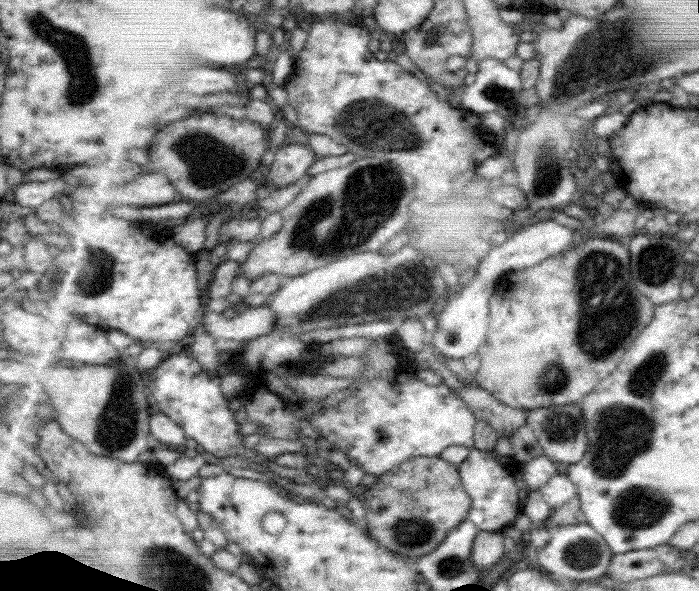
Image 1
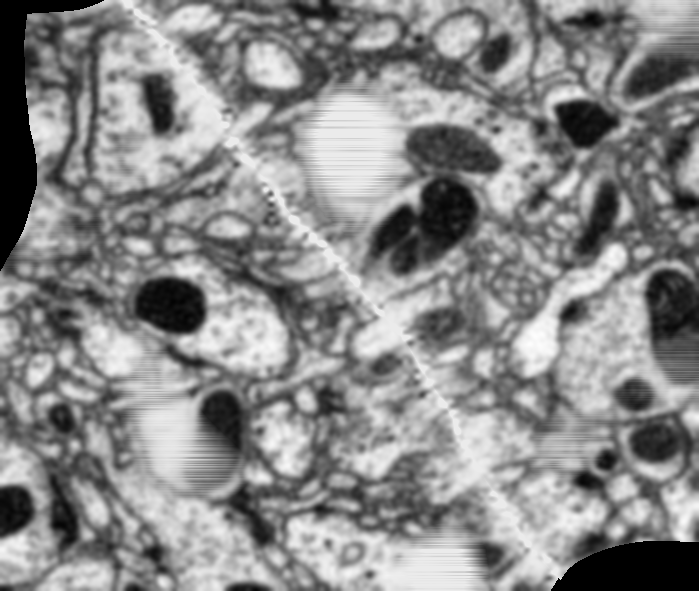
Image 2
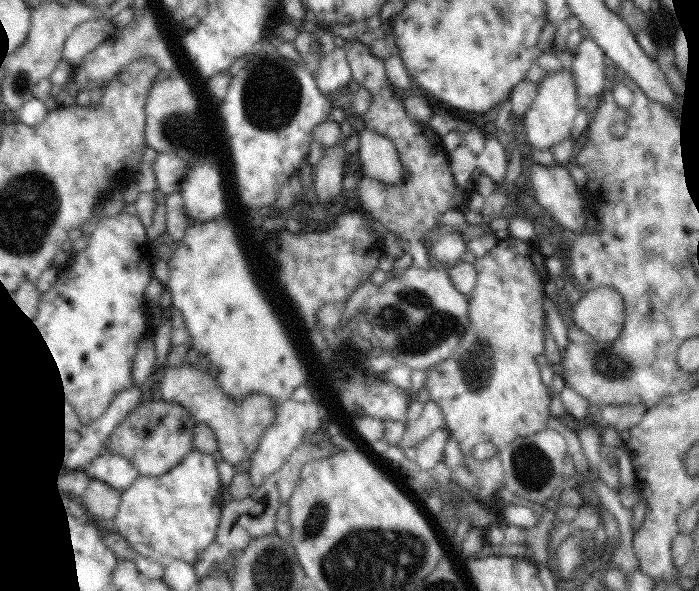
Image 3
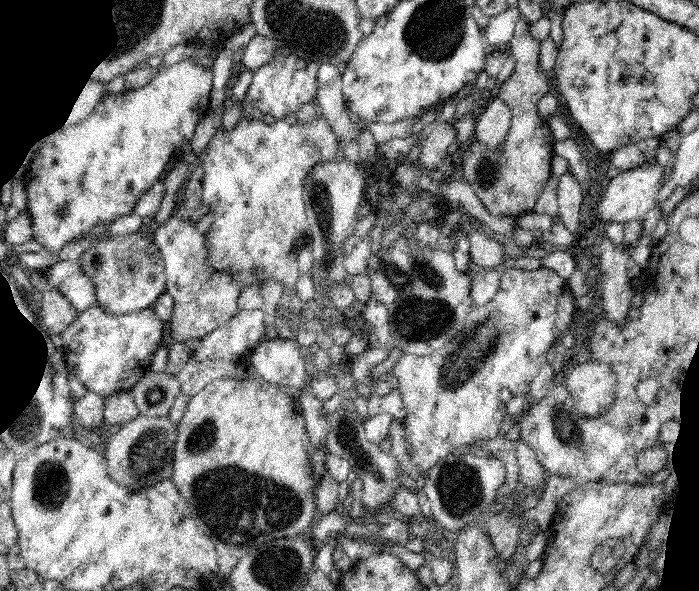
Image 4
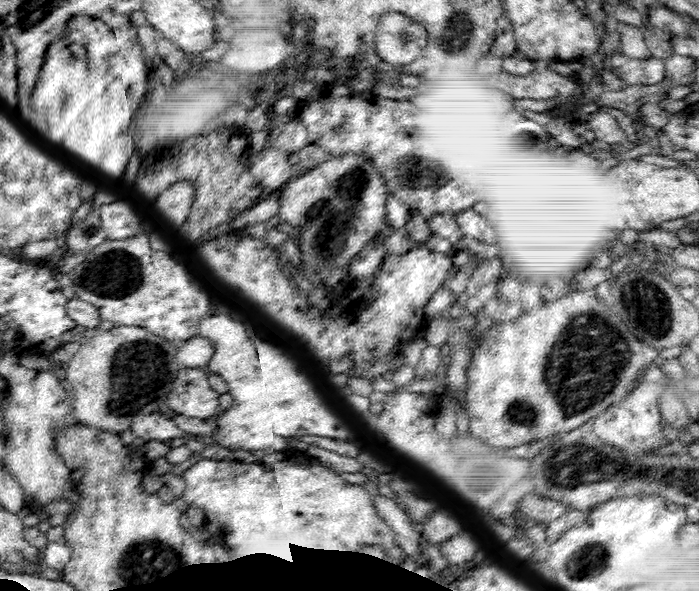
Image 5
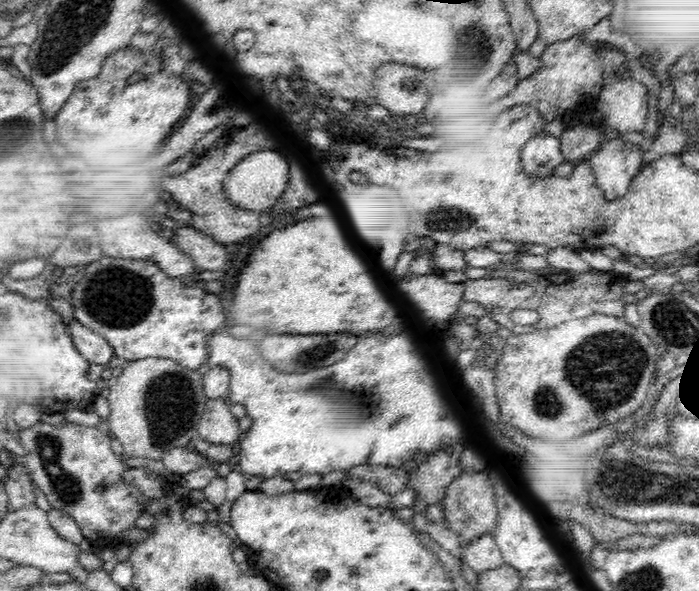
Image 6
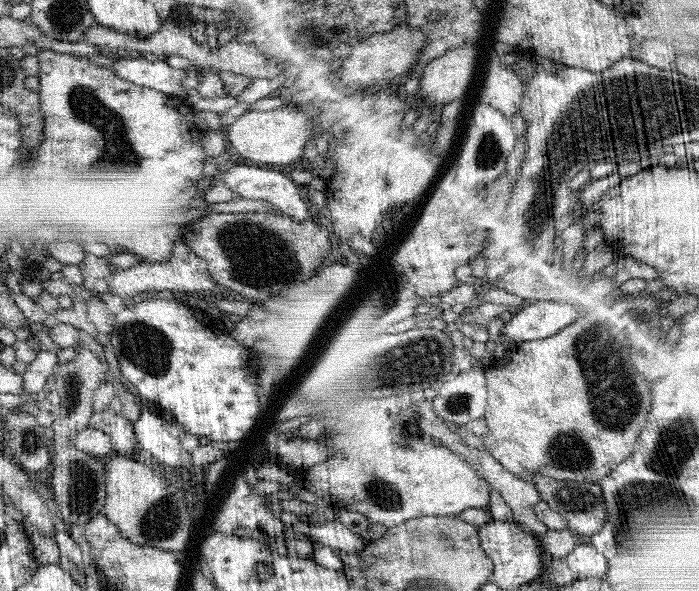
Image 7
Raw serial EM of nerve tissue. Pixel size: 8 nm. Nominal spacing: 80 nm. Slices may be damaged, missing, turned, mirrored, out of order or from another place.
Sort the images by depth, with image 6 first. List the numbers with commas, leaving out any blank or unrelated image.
6, 5, 3, 4, 2, 1, 7

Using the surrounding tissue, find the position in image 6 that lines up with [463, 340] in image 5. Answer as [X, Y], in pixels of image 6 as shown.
[480, 342]

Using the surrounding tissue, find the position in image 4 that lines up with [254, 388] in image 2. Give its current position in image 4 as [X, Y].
[334, 71]

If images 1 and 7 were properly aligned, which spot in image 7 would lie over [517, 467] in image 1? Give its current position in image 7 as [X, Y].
[539, 534]

